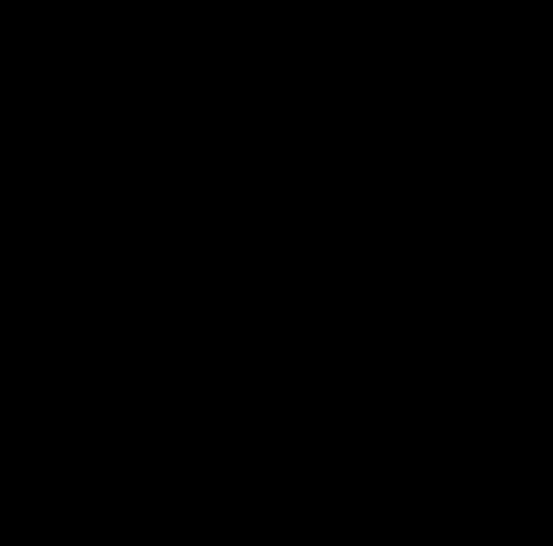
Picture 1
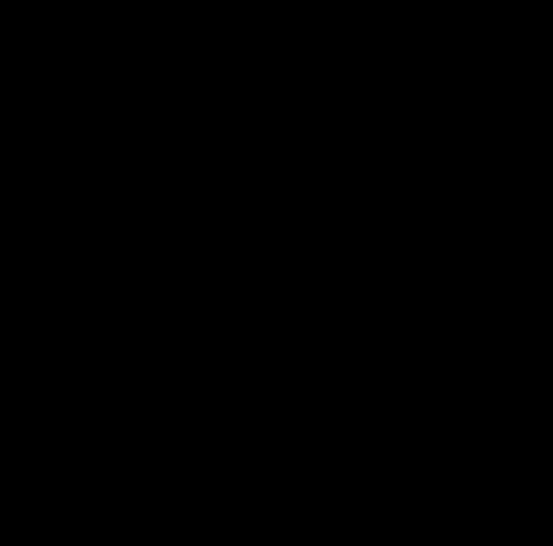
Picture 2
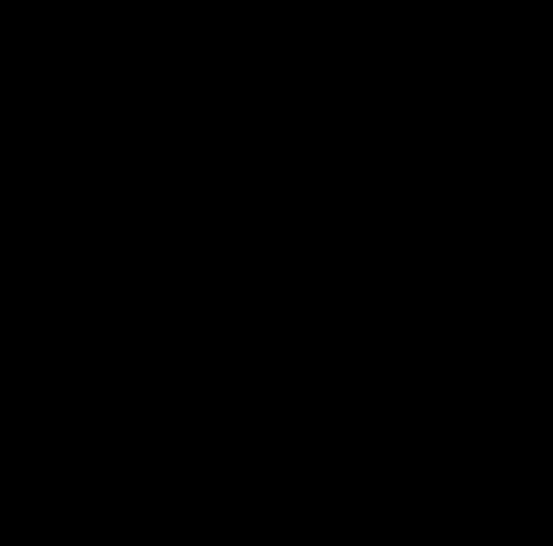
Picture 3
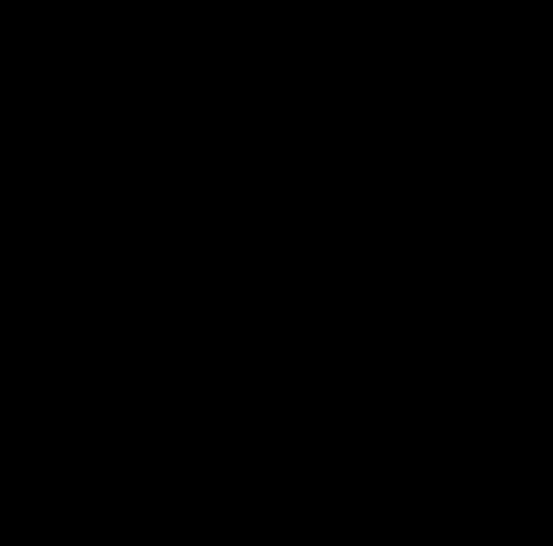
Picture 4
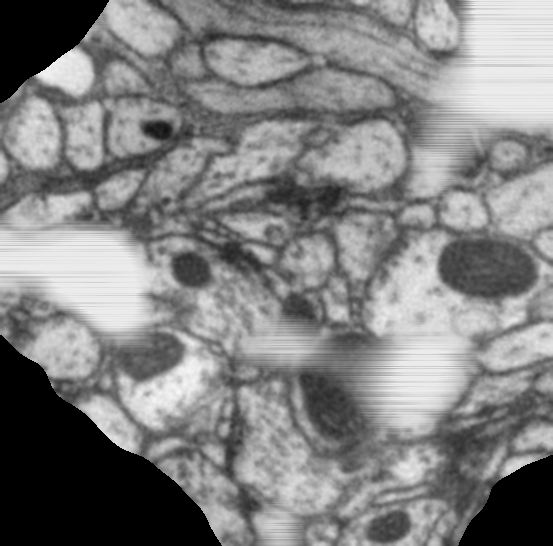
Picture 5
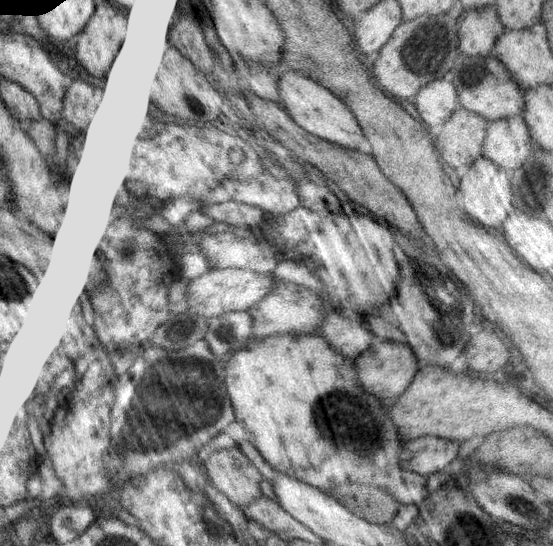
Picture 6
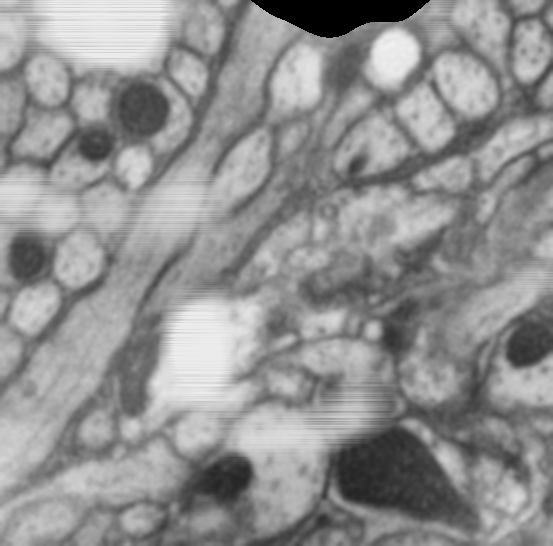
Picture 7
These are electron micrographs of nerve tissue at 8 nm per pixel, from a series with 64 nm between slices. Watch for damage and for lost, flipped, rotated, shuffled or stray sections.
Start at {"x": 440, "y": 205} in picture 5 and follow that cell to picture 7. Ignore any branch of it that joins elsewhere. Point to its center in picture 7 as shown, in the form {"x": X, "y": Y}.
{"x": 199, "y": 435}

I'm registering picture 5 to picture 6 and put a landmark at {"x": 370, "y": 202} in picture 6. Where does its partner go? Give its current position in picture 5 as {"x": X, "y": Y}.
{"x": 361, "y": 109}

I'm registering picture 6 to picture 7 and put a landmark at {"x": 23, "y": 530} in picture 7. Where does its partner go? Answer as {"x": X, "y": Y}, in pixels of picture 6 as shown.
{"x": 547, "y": 453}

